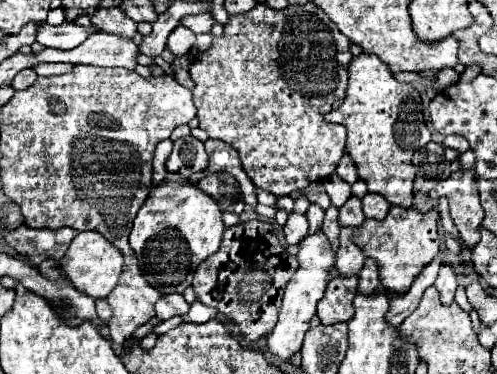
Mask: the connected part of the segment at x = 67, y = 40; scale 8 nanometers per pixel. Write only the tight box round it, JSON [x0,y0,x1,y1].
[36,24,98,50]

